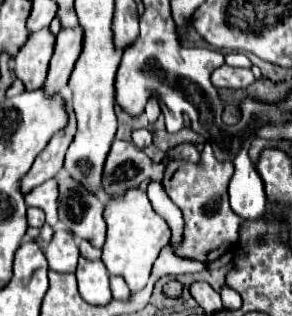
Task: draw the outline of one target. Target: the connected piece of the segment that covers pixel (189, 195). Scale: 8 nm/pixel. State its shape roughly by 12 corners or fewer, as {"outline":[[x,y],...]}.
{"outline":[[210,142],[198,164],[166,164],[184,214],[178,256],[212,262],[240,238],[228,204],[232,162]]}

